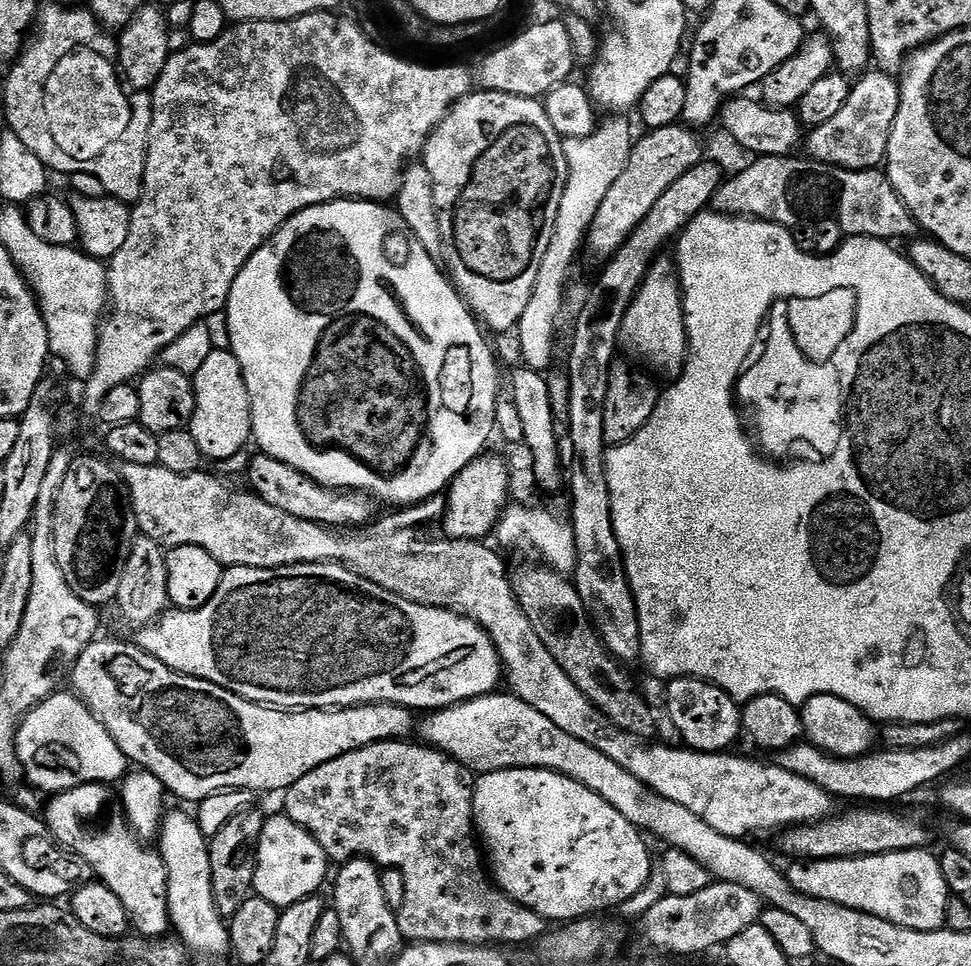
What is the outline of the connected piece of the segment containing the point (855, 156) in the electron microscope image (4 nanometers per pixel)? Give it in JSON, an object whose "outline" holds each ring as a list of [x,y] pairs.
{"outline":[[[879,70],[865,71],[853,83],[850,98],[846,98],[846,106],[842,106],[841,112],[830,118],[830,122],[807,133],[807,155],[820,164],[833,164],[836,168],[849,168],[855,172],[879,169],[888,155],[890,130],[894,130],[899,105],[899,79]]]}

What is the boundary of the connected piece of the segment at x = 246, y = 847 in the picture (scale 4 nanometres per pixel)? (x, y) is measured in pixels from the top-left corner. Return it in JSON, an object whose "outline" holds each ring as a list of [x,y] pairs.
{"outline":[[[249,810],[240,812],[218,834],[210,838],[208,853],[210,854],[210,882],[214,890],[214,902],[220,915],[231,918],[246,902],[248,897],[253,895],[254,874],[256,873],[256,855],[258,854],[258,842],[262,838],[262,826],[264,825],[265,813]]]}

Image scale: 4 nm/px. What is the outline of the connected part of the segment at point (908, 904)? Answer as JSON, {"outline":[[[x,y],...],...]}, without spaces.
{"outline":[[[912,848],[908,852],[887,852],[877,856],[855,856],[849,860],[801,860],[791,866],[793,868],[786,872],[788,880],[796,892],[810,898],[822,898],[826,902],[850,906],[866,914],[886,918],[886,922],[923,932],[945,927],[946,906],[950,899],[948,883],[940,869],[939,859],[935,855],[932,857],[924,848]]]}

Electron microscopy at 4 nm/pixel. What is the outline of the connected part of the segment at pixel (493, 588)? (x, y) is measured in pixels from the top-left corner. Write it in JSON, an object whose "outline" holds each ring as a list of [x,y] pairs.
{"outline":[[[121,463],[119,465],[120,475],[124,477],[128,493],[132,495],[132,509],[136,515],[136,522],[139,531],[145,536],[154,538],[165,550],[171,550],[178,546],[198,546],[205,548],[214,559],[222,566],[233,568],[234,566],[250,566],[251,568],[281,568],[282,566],[290,566],[291,564],[346,564],[352,571],[356,572],[362,578],[366,578],[370,582],[374,582],[378,586],[382,586],[382,590],[390,590],[394,594],[398,594],[402,598],[406,598],[410,602],[418,602],[422,606],[430,606],[431,608],[445,608],[451,612],[456,612],[460,616],[470,618],[475,624],[480,625],[482,631],[491,638],[496,647],[497,654],[500,655],[500,662],[503,671],[506,673],[506,684],[509,684],[511,695],[517,696],[522,702],[526,702],[530,706],[534,706],[534,710],[538,710],[538,714],[546,714],[546,718],[550,718],[550,722],[554,722],[554,726],[566,730],[566,734],[570,734],[574,738],[579,738],[581,742],[586,742],[586,746],[594,746],[594,750],[602,750],[602,754],[606,754],[606,758],[614,758],[614,762],[618,762],[618,766],[622,766],[622,770],[630,770],[630,774],[634,774],[634,778],[638,778],[648,788],[659,794],[662,798],[666,798],[670,802],[678,802],[678,806],[686,806],[686,810],[691,810],[694,814],[698,814],[698,818],[702,818],[702,822],[706,822],[706,826],[712,826],[718,834],[724,834],[735,840],[748,840],[756,838],[752,836],[764,836],[767,832],[773,834],[779,833],[781,830],[791,828],[793,824],[816,824],[819,820],[827,820],[833,815],[834,797],[826,790],[822,790],[822,786],[814,786],[814,782],[810,782],[806,778],[798,778],[798,774],[790,774],[790,770],[781,768],[779,763],[763,764],[760,760],[747,760],[744,756],[732,756],[731,751],[726,752],[695,752],[694,749],[687,746],[679,746],[680,748],[671,748],[668,744],[652,744],[656,742],[645,742],[641,737],[630,734],[626,730],[622,730],[617,724],[611,724],[600,711],[590,702],[590,698],[586,698],[586,694],[582,694],[582,690],[578,690],[578,686],[574,686],[574,682],[570,682],[570,678],[566,678],[566,670],[562,670],[562,666],[558,666],[558,662],[554,662],[554,658],[550,658],[550,650],[546,650],[546,646],[542,646],[542,638],[538,638],[538,634],[534,634],[534,626],[530,626],[530,618],[526,618],[526,614],[522,614],[522,606],[518,606],[516,595],[512,589],[510,579],[509,565],[504,565],[504,560],[492,548],[487,548],[487,543],[478,540],[454,540],[451,538],[441,538],[439,535],[427,536],[424,530],[402,530],[398,534],[387,535],[384,538],[364,538],[359,535],[354,540],[346,540],[337,534],[333,529],[314,522],[306,522],[302,518],[294,518],[290,514],[286,514],[282,510],[278,510],[278,506],[270,506],[270,502],[266,502],[261,496],[256,495],[251,490],[239,492],[236,488],[231,488],[230,483],[225,482],[219,475],[209,474],[207,476],[204,470],[195,472],[194,474],[174,474],[170,470],[161,468],[159,464],[151,464],[150,466],[134,466],[133,464]]]}

